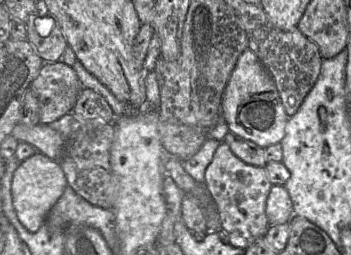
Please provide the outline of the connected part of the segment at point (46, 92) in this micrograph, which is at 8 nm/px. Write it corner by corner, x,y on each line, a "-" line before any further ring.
57,61
43,65
29,89
39,101
40,123
48,125
73,113
83,86
72,66

